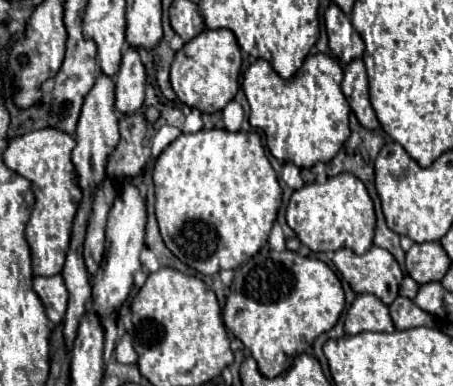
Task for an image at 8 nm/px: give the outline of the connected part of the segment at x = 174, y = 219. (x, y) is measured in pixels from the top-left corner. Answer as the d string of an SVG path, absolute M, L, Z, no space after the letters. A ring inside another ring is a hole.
M201 129L197 133L181 133L157 157L153 183L157 197L155 215L165 245L185 265L203 275L237 269L243 261L249 261L267 243L283 195L277 175L265 155L261 137L255 131L231 133L225 129Z

